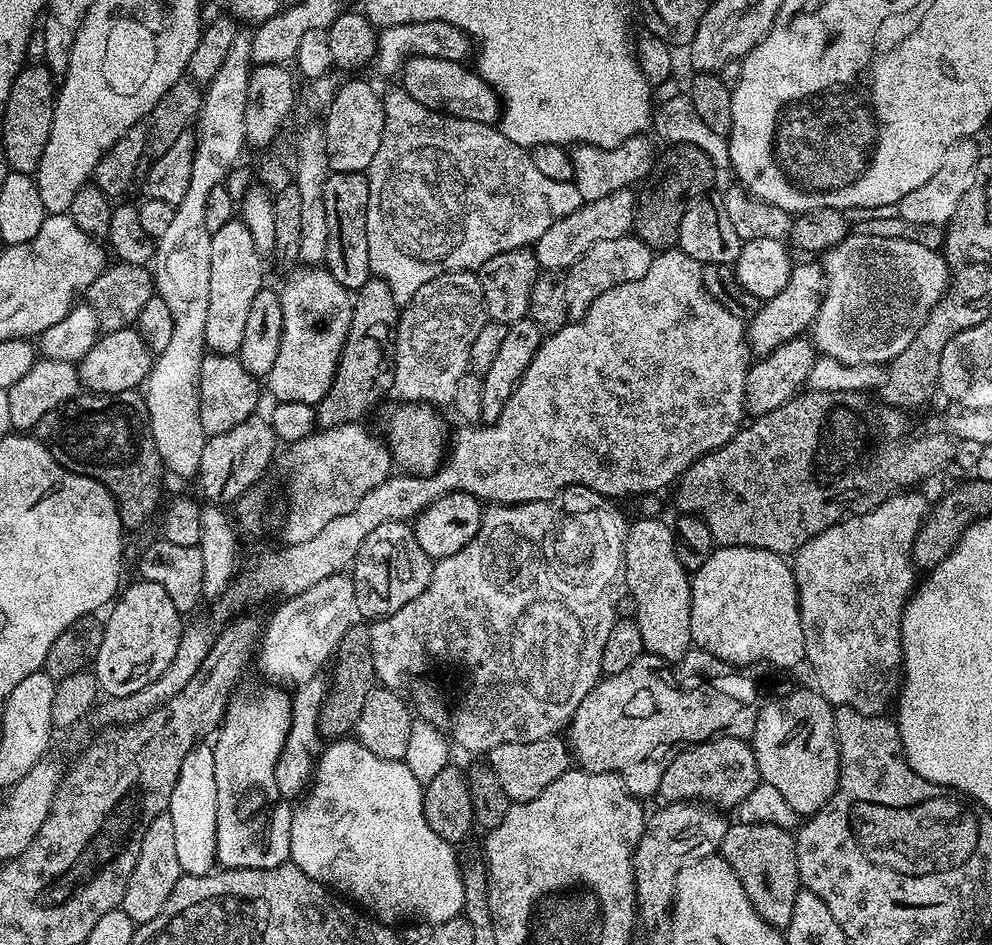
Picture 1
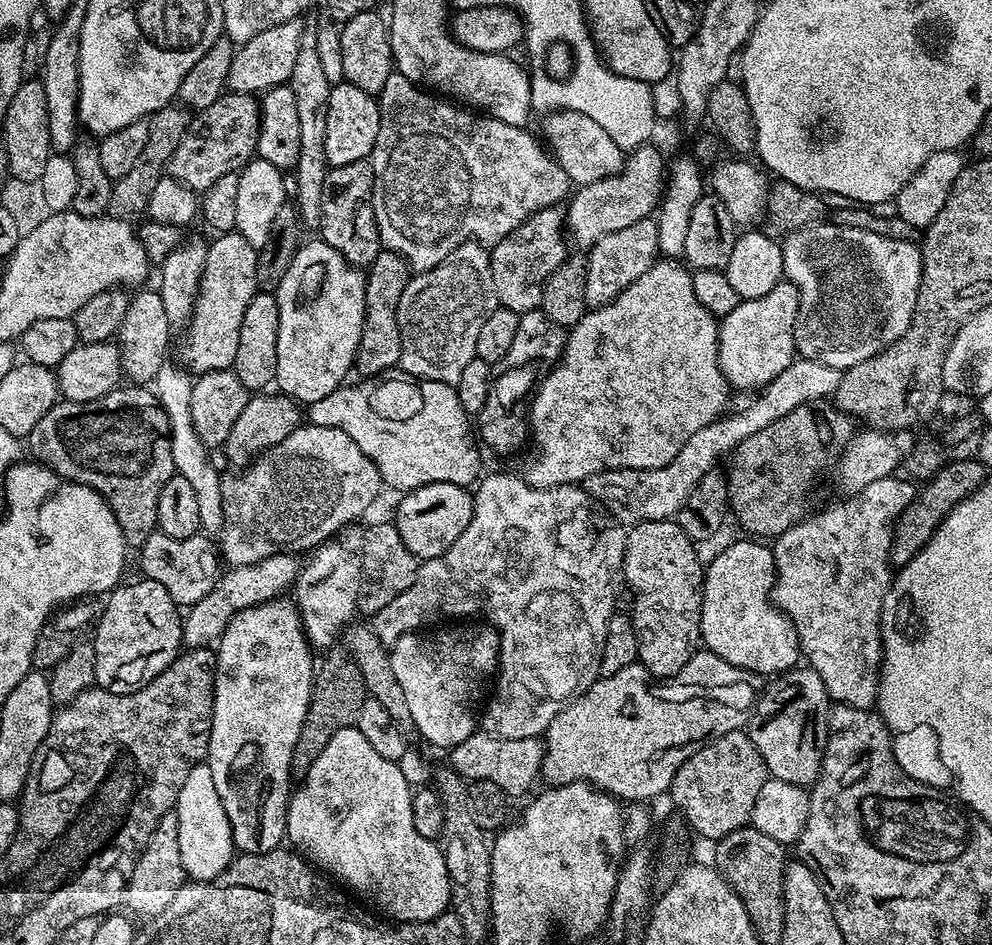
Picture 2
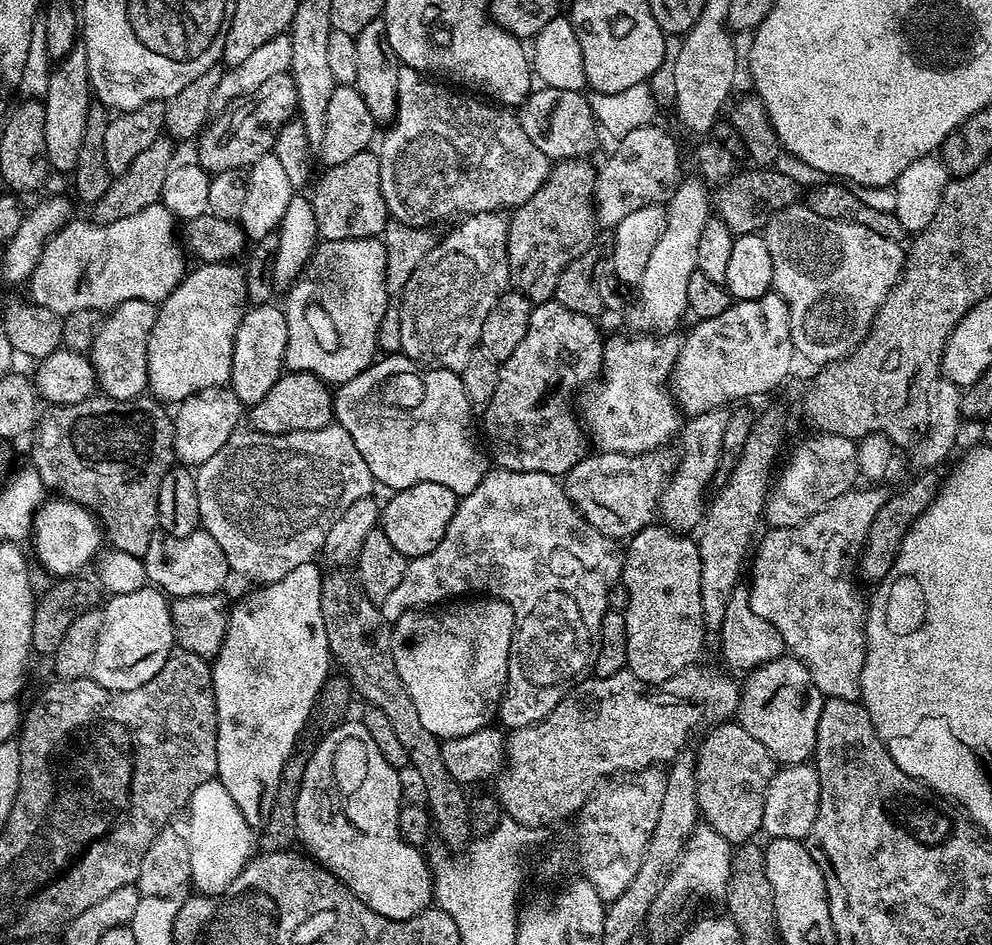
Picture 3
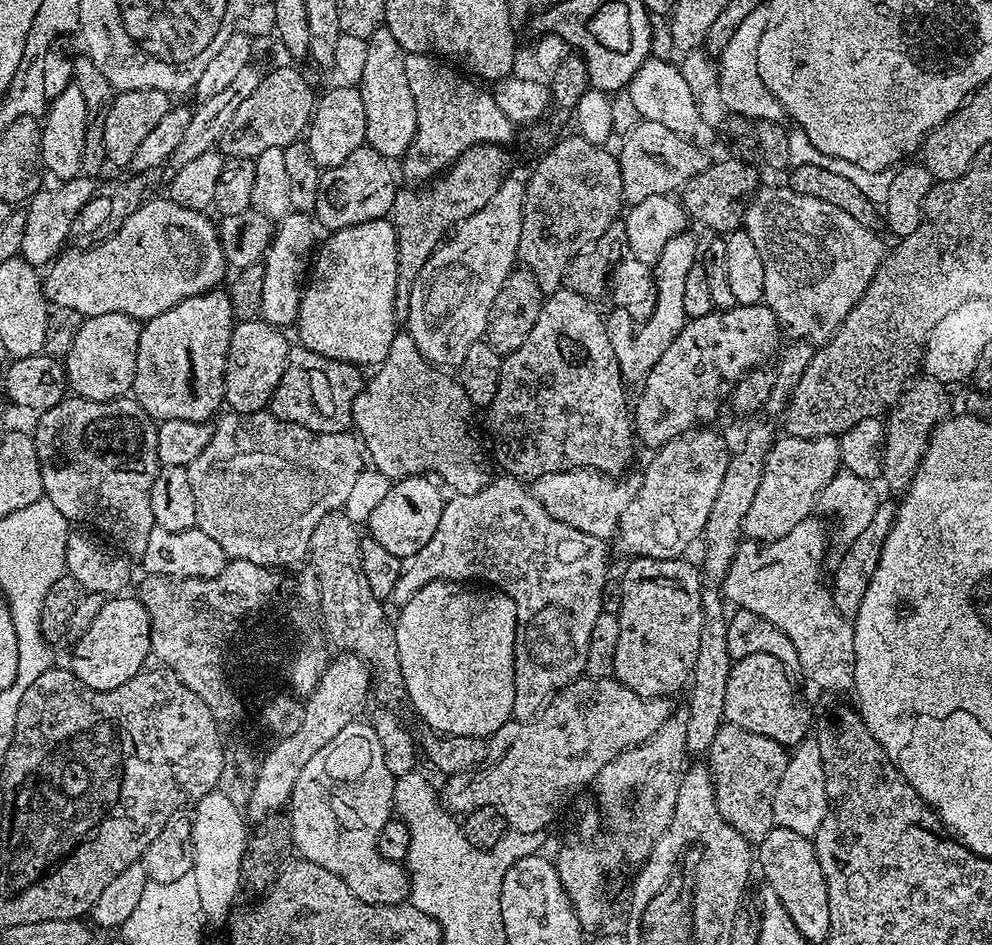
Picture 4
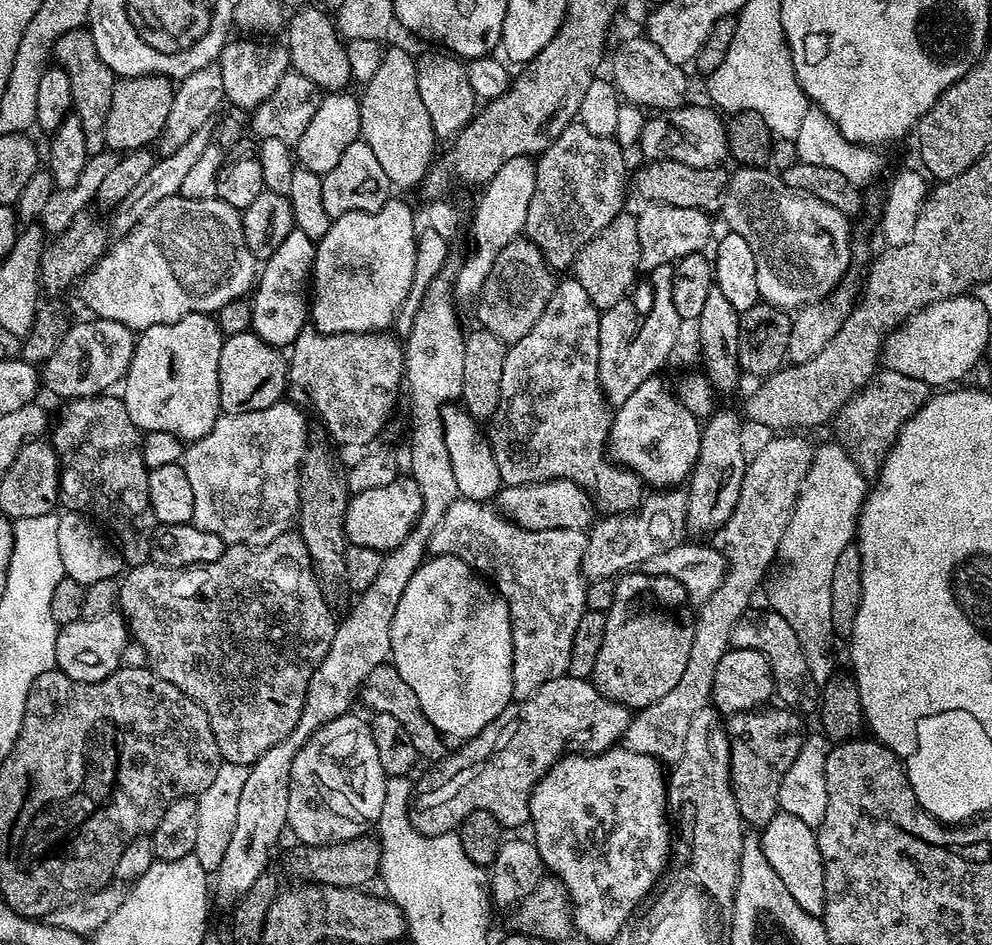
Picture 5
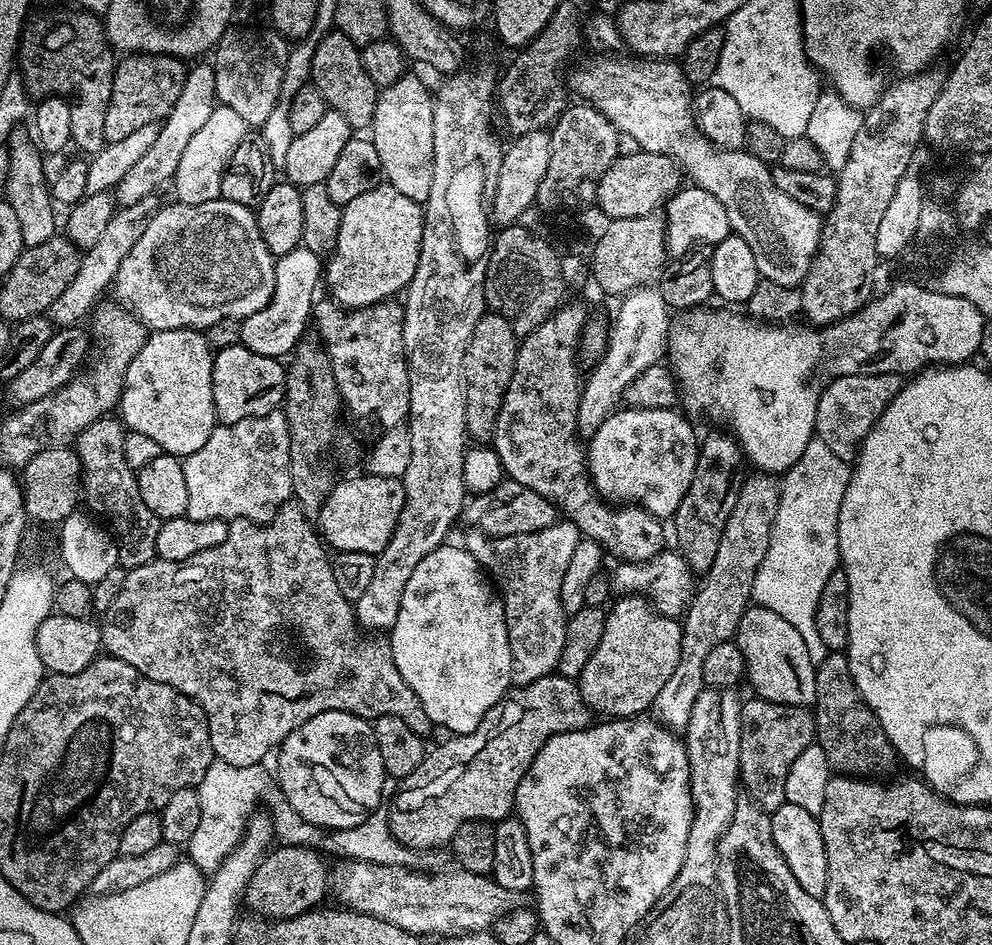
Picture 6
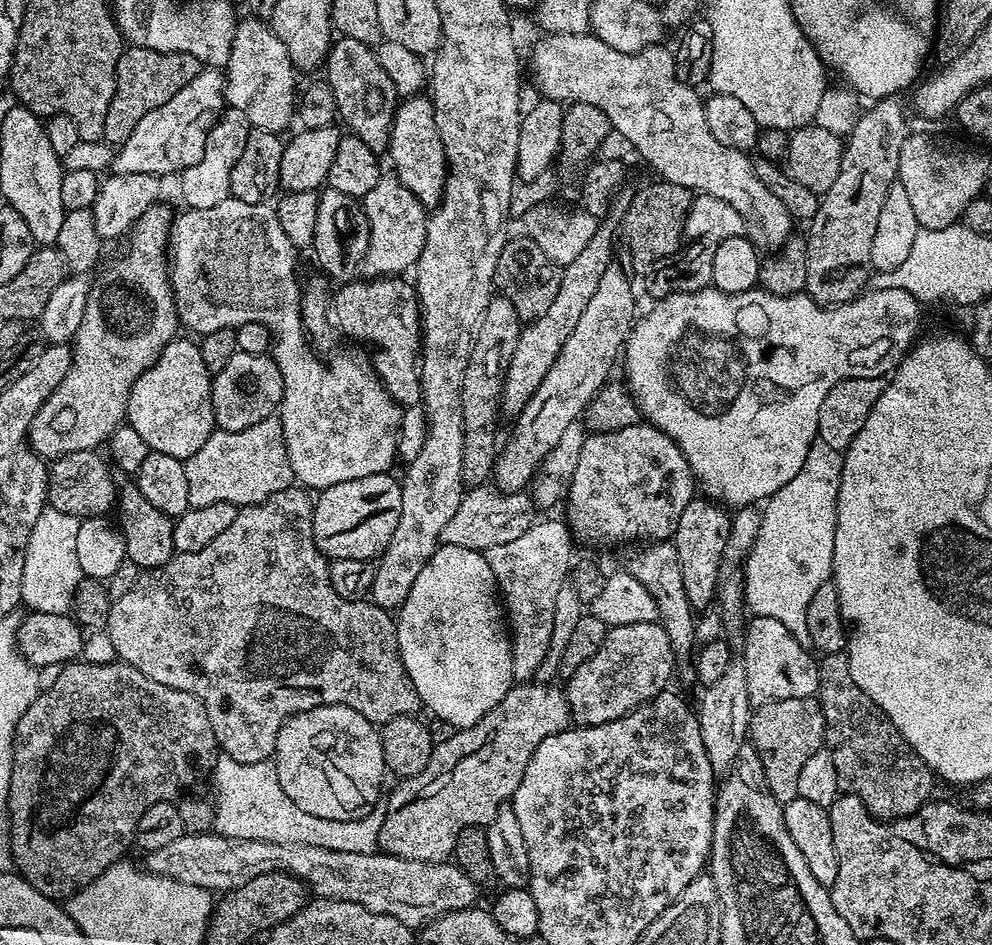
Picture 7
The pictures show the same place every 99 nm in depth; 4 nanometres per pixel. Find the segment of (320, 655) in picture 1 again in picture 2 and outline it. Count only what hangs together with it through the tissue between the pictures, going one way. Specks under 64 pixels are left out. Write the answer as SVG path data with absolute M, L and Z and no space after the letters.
M349 527L343 534L325 540L311 553L312 561L301 567L294 585L294 603L300 611L304 635L313 649L327 650L333 647L344 629L353 621L355 616L352 615L357 615L358 582L362 574L361 546L361 529Z

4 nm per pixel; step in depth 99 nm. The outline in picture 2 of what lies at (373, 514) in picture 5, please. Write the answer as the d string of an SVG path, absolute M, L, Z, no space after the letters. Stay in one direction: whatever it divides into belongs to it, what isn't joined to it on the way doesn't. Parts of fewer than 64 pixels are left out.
M433 482L422 485L412 491L405 491L399 498L400 505L396 508L394 523L402 542L406 542L406 550L414 554L417 561L423 562L430 558L438 558L450 546L466 526L470 526L472 517L473 493L467 487L460 487L450 482Z

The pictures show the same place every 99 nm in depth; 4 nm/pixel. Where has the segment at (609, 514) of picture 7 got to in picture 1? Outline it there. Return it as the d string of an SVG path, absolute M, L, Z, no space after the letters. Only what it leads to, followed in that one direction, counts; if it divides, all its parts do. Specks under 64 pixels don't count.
M819 263L800 264L793 267L786 290L774 294L774 298L763 301L758 314L754 314L746 324L748 347L757 357L769 356L778 346L797 339L811 329L818 314L818 306L824 297L824 269Z

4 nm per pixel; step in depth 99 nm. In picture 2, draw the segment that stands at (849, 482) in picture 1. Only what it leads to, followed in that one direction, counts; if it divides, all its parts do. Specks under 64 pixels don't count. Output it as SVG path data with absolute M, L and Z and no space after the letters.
M815 400L814 402L806 402L806 406L794 406L794 410L790 410L790 414L778 418L778 422L770 422L770 426L766 426L766 430L758 430L758 434L750 434L750 438L746 438L746 442L742 442L730 453L730 461L732 465L726 468L728 480L728 506L731 515L736 515L736 520L745 528L745 533L751 534L756 538L775 538L780 536L786 530L790 530L792 526L799 523L800 520L807 520L812 508L812 491L816 488L816 479L823 474L824 471L831 469L839 460L840 455L844 453L845 446L851 442L854 435L854 421L847 412L843 412L841 408L837 408L835 403L828 400Z

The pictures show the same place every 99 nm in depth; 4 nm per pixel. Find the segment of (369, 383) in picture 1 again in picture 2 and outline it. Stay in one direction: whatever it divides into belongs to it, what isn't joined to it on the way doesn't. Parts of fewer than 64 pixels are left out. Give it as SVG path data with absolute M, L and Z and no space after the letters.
M387 250L380 251L372 264L367 265L364 285L366 286L366 310L362 338L356 351L355 371L361 372L364 378L379 377L387 373L387 368L395 369L402 354L402 338L398 330L398 301L402 298L402 290L410 279L408 261L398 253Z

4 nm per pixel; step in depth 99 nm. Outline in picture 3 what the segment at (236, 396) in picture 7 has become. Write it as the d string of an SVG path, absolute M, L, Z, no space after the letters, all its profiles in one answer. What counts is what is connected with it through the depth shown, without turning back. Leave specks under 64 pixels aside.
M279 303L257 304L245 311L234 338L230 381L232 393L240 399L241 405L251 406L262 402L262 398L266 398L270 391L270 386L278 382L284 368L287 337L286 314Z

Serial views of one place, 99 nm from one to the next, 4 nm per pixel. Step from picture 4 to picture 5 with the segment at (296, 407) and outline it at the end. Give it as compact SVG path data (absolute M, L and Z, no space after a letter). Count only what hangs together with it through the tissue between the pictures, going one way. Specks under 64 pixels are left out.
M305 326L293 341L286 363L287 395L300 406L308 400L325 430L348 448L363 449L375 441L372 439L396 408L396 395L402 392L404 349L401 341L387 331L328 336Z

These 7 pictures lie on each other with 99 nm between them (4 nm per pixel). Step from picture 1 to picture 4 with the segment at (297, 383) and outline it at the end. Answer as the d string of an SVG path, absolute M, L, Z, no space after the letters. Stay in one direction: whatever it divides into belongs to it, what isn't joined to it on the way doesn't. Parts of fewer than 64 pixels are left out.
M388 218L371 220L349 228L340 228L327 238L329 240L324 245L321 243L315 253L314 263L310 268L310 279L303 290L298 319L298 329L300 328L299 343L305 348L321 352L323 356L329 356L335 360L347 360L349 364L357 366L365 366L364 364L379 366L386 359L390 344L394 341L394 336L398 331L398 325L396 325L396 319L398 319L396 310L396 287L398 286L398 238L396 237L396 227L392 224L391 219Z

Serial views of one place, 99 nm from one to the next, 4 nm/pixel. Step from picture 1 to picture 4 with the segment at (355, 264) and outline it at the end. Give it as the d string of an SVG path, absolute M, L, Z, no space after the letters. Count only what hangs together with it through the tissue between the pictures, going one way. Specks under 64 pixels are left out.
M365 146L354 150L354 154L350 154L342 166L323 169L318 186L315 223L321 229L328 228L329 233L334 233L340 228L385 219L392 211L398 191L396 176L388 164L391 163L385 156L378 154L378 150Z

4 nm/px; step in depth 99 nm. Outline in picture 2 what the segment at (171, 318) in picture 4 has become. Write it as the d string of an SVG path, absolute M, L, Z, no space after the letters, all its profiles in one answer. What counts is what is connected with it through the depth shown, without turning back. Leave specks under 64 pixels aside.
M238 231L225 232L215 237L216 241L208 244L206 262L200 279L200 289L196 292L196 301L192 307L192 316L186 323L188 333L184 336L184 349L180 356L183 367L189 373L227 372L235 365L238 354L238 334L242 330L242 314L246 314L246 306L250 306L256 297L258 278L258 252L250 242Z

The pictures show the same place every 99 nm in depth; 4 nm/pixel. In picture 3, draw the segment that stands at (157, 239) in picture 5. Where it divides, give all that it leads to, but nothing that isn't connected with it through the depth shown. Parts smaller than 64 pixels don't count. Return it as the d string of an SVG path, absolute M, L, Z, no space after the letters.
M151 204L146 206L146 210L138 210L138 214L130 214L130 218L121 218L109 224L91 224L87 219L84 220L69 220L44 245L32 276L26 281L26 289L32 295L29 296L31 303L46 306L61 318L74 310L111 310L117 304L131 300L145 300L159 305L184 279L186 252L178 239L178 221L163 204Z

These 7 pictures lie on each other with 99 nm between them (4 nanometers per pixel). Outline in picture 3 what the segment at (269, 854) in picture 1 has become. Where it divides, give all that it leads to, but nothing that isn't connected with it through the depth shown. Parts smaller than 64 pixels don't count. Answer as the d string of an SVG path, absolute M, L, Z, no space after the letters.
M309 562L294 566L294 570L278 578L278 582L253 587L249 596L233 608L231 605L227 609L224 641L211 661L216 703L216 776L253 830L263 828L266 818L270 818L270 806L274 806L274 794L282 778L284 763L297 751L296 739L308 716L310 720L313 715L320 688L330 675L330 653L320 605L322 572L314 565Z

